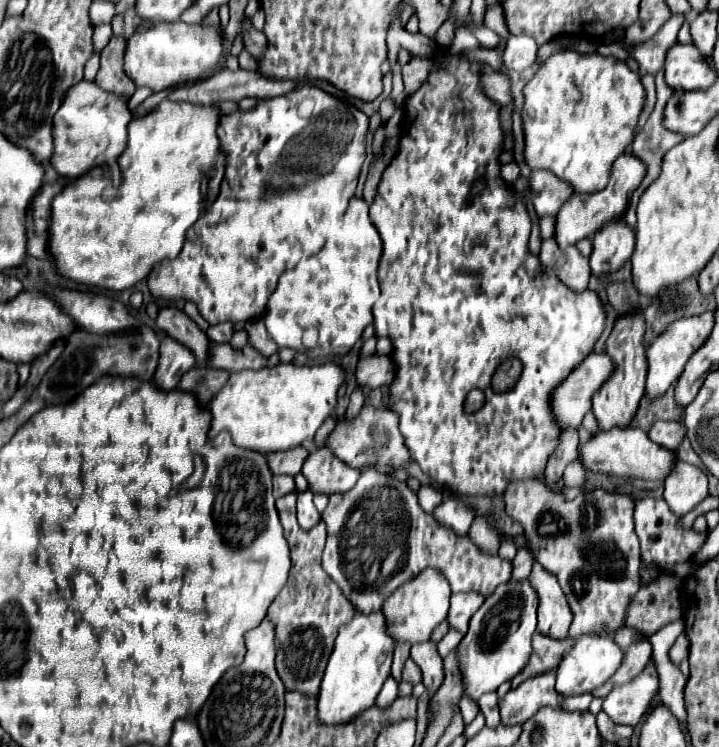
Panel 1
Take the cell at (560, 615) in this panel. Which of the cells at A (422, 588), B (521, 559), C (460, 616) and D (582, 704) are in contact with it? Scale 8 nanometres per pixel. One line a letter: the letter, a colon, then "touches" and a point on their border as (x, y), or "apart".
A: apart
B: touches (531, 568)
C: apart
D: apart

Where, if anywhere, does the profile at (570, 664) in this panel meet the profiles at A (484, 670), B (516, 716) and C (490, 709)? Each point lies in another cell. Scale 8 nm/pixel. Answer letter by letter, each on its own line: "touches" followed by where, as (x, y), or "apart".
A: apart
B: touches (555, 686)
C: apart

